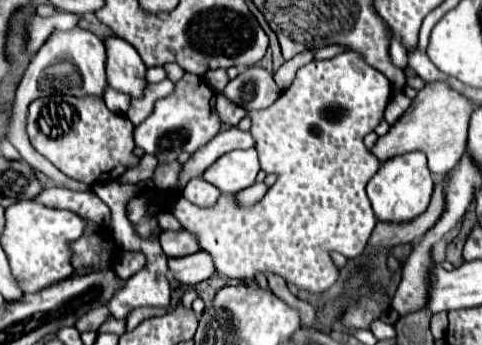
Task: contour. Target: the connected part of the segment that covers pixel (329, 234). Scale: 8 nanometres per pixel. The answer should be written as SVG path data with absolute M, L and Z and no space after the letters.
M344 52L330 60L314 60L302 66L296 72L292 86L284 90L272 106L250 110L250 134L254 138L260 168L266 174L276 174L276 182L268 188L266 196L252 208L242 208L228 196L220 196L214 208L200 208L184 196L176 196L176 200L170 202L170 212L180 220L184 230L196 236L200 250L212 256L218 274L250 282L252 272L256 270L262 274L276 272L298 288L324 292L338 278L338 268L328 252L336 250L346 258L360 256L376 226L376 216L364 188L376 174L380 162L368 152L362 140L382 120L388 100L388 78L354 52Z

